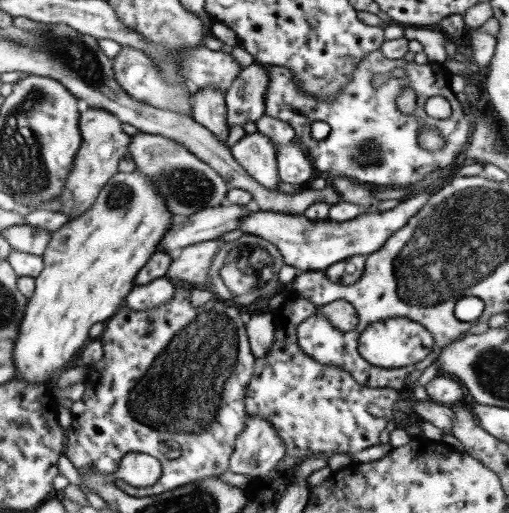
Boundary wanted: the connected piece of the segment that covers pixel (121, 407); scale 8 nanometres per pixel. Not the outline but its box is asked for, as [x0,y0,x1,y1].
[62,282,256,496]

